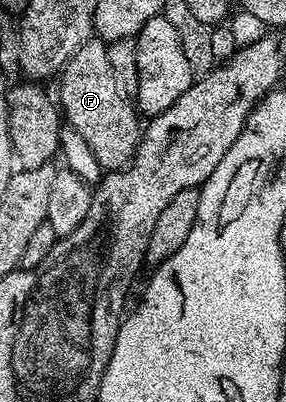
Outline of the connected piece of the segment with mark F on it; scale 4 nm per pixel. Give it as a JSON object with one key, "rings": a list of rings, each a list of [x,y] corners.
{"rings":[[[99,37],[86,40],[66,61],[59,79],[58,106],[67,126],[82,136],[105,172],[127,167],[140,143],[142,119],[137,108],[120,96],[118,85],[114,85],[114,72],[110,70],[110,60],[106,57],[105,40]]]}

